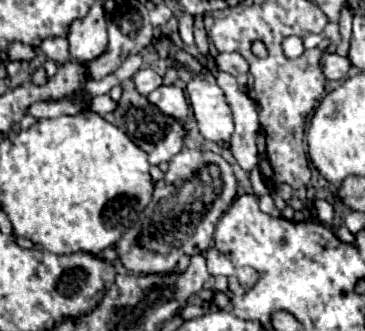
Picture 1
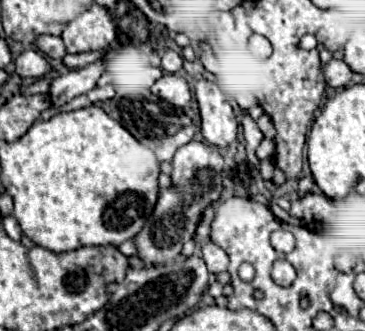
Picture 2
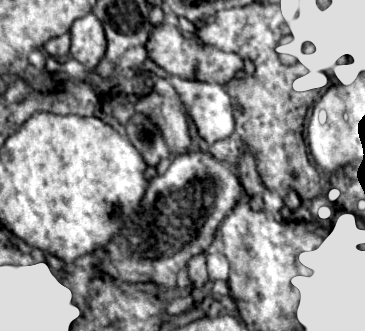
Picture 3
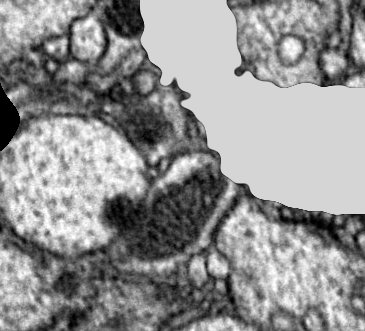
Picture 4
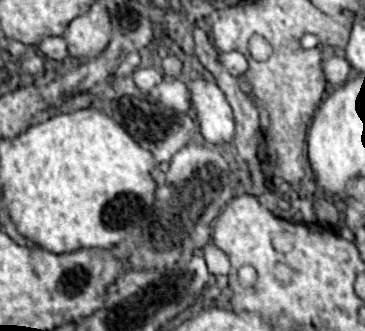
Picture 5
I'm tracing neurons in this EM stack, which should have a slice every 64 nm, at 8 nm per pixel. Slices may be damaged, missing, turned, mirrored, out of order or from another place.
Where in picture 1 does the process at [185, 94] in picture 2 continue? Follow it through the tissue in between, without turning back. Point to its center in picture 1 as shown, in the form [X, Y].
[170, 99]

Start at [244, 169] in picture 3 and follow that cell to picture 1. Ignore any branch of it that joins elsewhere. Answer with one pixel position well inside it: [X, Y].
[243, 144]

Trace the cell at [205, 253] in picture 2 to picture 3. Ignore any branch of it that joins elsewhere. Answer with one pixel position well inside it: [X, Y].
[218, 268]

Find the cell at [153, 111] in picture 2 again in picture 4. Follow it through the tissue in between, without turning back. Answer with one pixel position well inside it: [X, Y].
[144, 130]

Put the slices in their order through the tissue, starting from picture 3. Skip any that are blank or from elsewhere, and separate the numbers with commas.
3, 4, 1, 5, 2

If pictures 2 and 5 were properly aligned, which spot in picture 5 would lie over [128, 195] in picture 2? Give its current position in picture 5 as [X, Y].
[128, 195]

